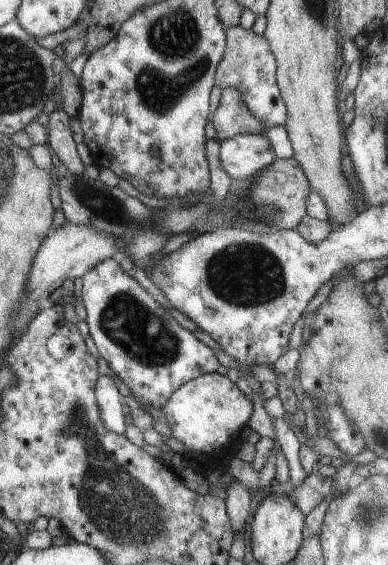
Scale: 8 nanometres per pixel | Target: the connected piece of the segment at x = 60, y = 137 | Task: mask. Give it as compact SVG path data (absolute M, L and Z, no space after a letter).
M62 103L59 109L49 110L50 115L47 124L49 136L46 144L56 153L60 163L67 169L68 175L79 176L84 174L85 165L80 161L72 133L68 130L69 116L62 110Z

